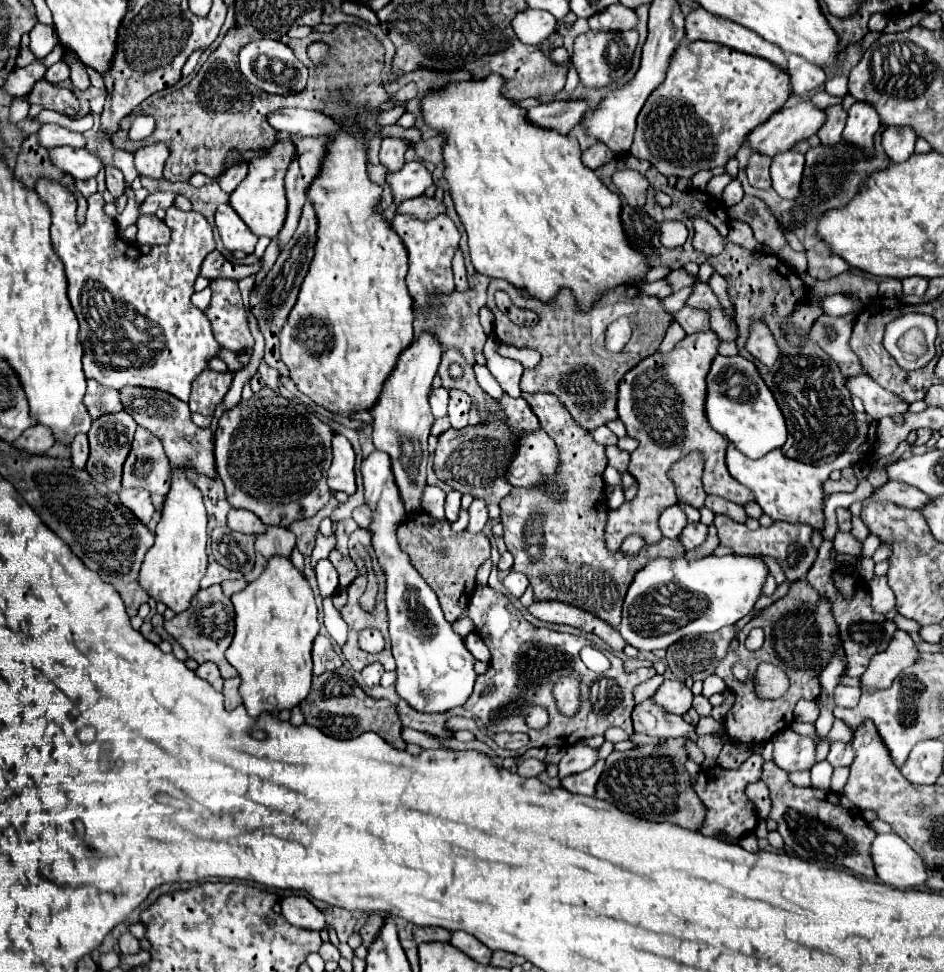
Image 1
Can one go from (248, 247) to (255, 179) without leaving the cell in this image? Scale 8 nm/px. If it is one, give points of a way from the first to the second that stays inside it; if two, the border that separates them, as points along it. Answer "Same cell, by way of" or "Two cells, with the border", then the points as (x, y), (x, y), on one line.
Two cells, with the border (229, 203), (236, 211), (236, 214), (240, 216), (241, 221), (244, 221), (245, 225), (259, 237)

